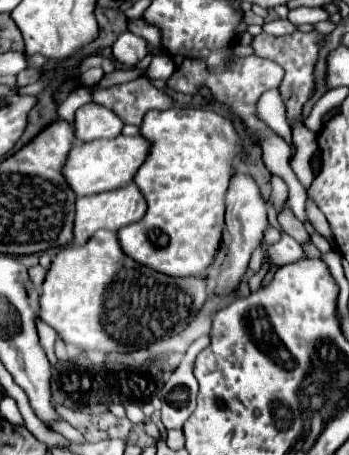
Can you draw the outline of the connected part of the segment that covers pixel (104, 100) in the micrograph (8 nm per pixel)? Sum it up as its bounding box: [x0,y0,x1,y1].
[91,75,173,125]

